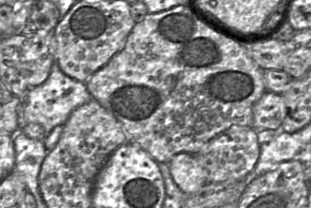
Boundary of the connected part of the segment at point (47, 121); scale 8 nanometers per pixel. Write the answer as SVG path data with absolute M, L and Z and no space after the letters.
M54 63L46 81L25 95L24 116L28 124L38 123L48 134L55 126L63 126L76 108L91 100L86 83L70 78Z

